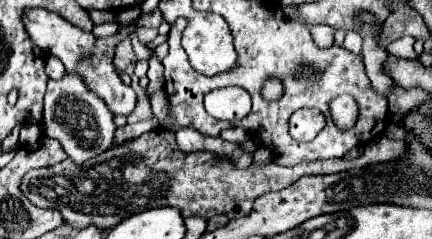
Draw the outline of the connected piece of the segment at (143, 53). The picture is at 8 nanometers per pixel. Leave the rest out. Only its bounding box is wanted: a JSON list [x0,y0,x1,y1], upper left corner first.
[130,34,153,60]

